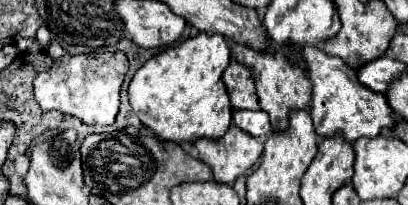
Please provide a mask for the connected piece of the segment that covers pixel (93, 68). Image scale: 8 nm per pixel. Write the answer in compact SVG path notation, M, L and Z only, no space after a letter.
M102 52L102 54L80 54L54 60L54 64L40 72L34 80L34 98L42 110L58 110L72 114L86 124L110 126L116 120L120 108L120 86L128 72L128 60L122 52Z

